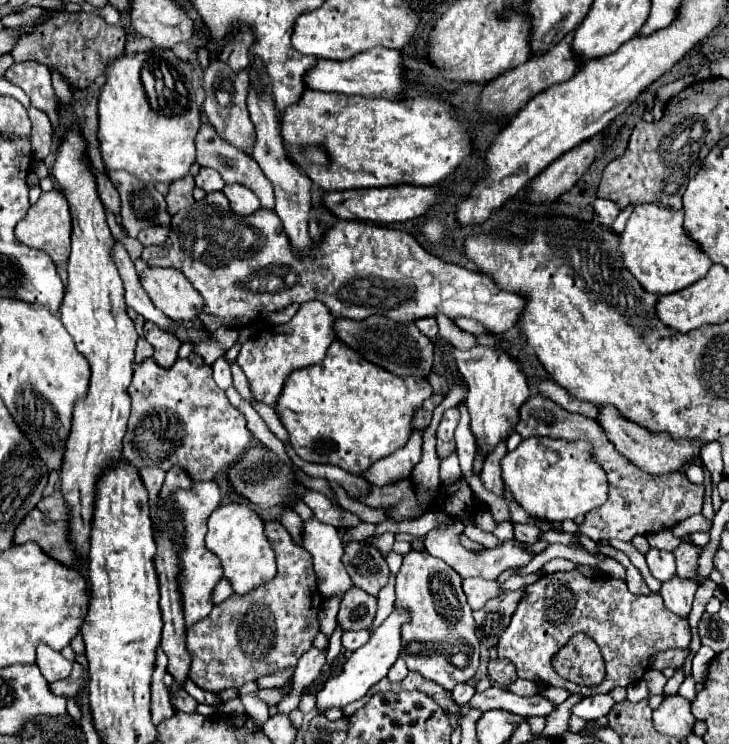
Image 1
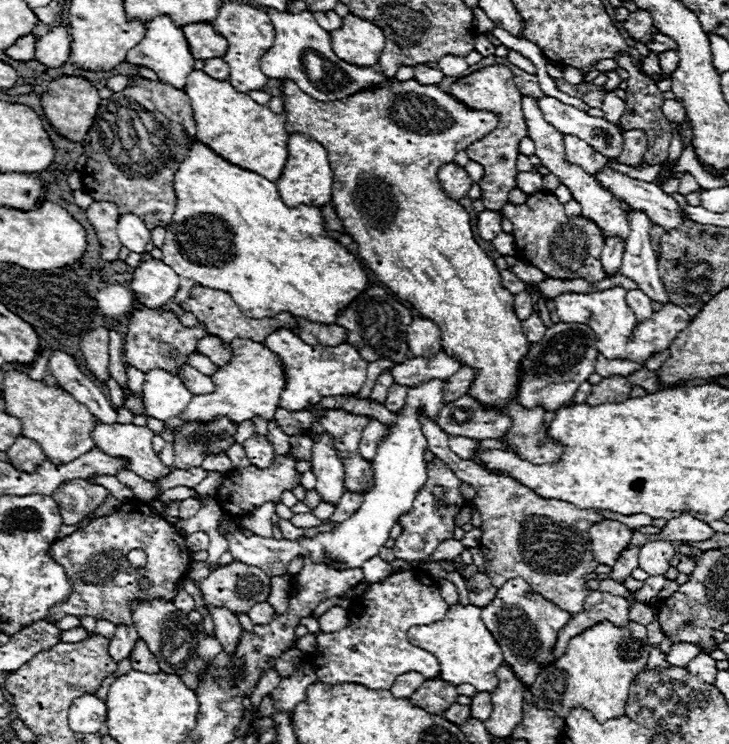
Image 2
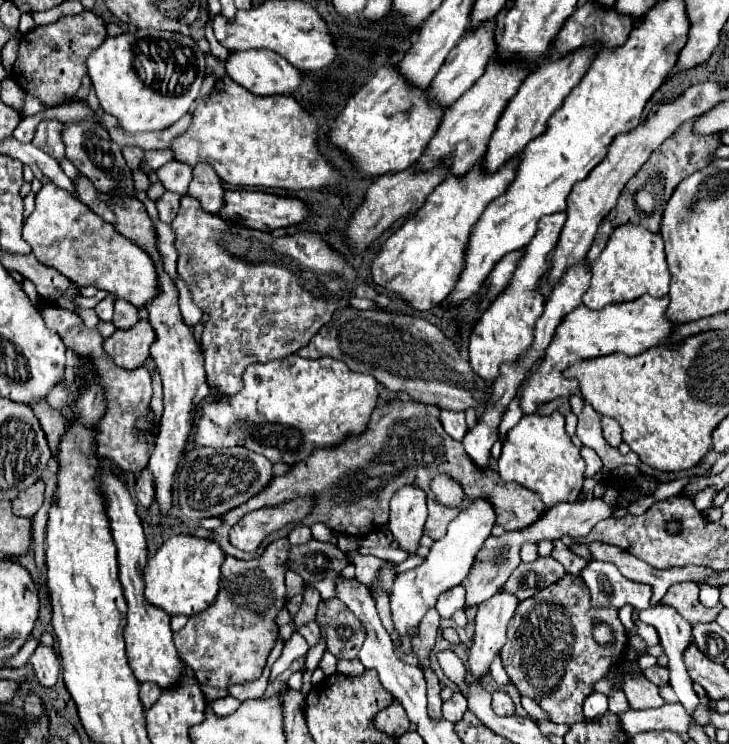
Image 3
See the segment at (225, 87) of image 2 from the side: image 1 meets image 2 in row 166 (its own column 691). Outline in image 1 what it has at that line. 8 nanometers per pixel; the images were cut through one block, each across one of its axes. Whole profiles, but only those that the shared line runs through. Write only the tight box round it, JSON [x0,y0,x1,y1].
[620,204,712,294]

